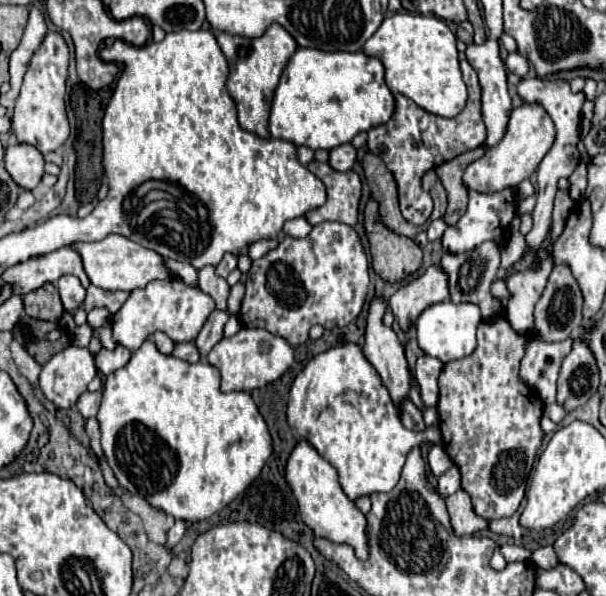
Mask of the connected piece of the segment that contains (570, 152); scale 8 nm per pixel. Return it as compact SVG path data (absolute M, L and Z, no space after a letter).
M524 77L518 83L518 95L528 103L538 101L550 113L550 117L556 125L556 141L538 165L538 187L540 187L540 191L538 191L538 201L536 201L536 207L534 207L534 213L532 213L534 225L532 225L532 231L526 235L528 247L532 251L536 251L542 245L542 241L544 241L548 229L550 229L550 209L552 209L554 195L558 191L558 179L570 177L570 173L580 163L576 143L578 143L578 129L580 129L580 109L582 109L582 103L584 103L586 97L584 97L582 91L572 93L570 83L566 79L540 79L540 77L532 77L532 79Z

